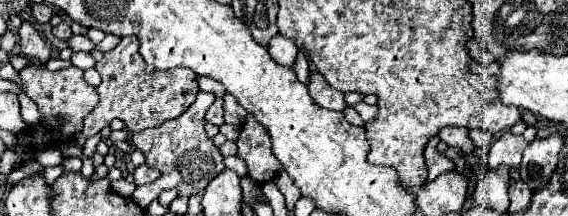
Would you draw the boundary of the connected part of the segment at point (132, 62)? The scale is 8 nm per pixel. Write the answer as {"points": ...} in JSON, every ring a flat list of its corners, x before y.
{"points":[[135,35,121,37,119,45,103,55,103,59,95,65,101,75,101,85,97,87,99,103,89,117,85,117,83,135,86,138,97,135,103,127,107,127,113,119,123,119,129,131,141,131,149,127,159,127,167,119,179,117,187,107,195,101,199,85,197,75,187,67,175,67,167,71,153,69,145,65,139,55,139,41]]}

